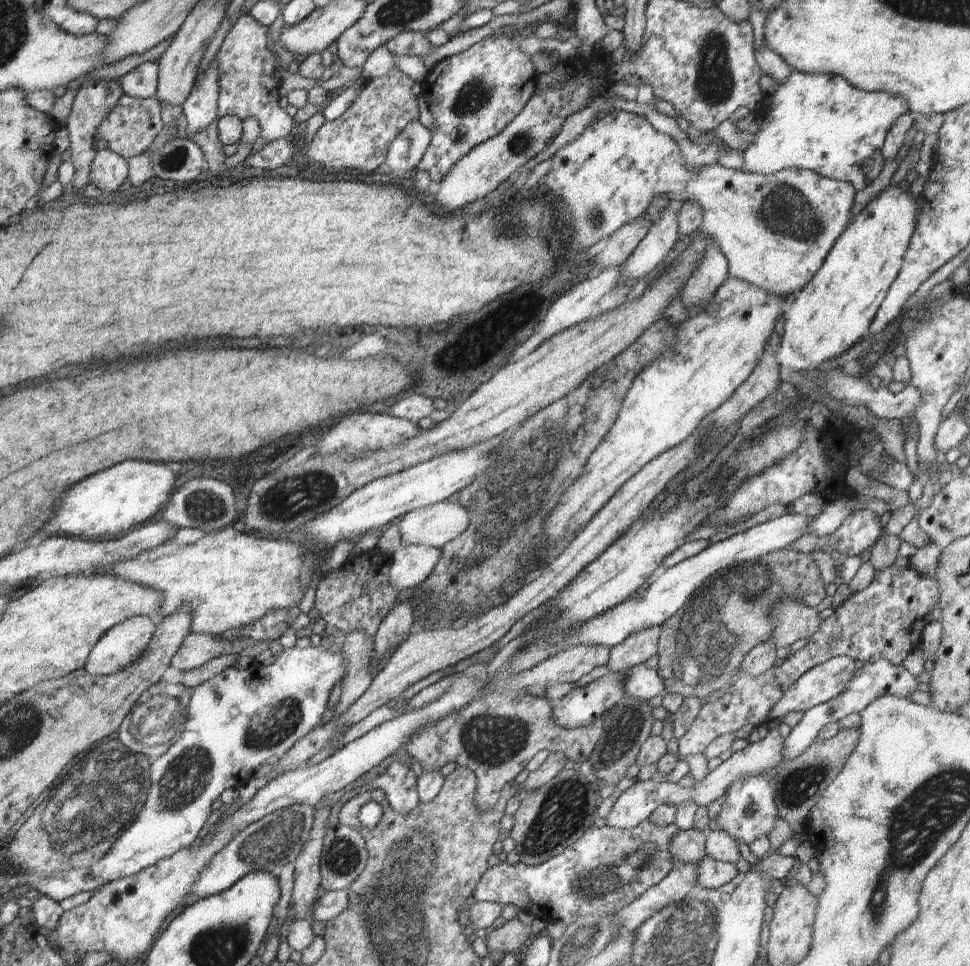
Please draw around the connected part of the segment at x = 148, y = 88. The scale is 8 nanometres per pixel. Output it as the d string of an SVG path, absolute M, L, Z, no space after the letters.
M146 61L121 76L119 85L123 94L137 99L155 97L158 68L157 61Z

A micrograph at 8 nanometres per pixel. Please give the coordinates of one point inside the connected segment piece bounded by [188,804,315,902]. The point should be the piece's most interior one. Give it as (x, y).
(278, 838)

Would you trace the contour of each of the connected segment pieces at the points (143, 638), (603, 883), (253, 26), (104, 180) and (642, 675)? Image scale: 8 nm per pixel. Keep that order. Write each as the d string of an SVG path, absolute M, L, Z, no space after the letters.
M145 615L136 616L110 628L94 644L84 668L91 676L109 676L117 674L142 657L156 631L155 623Z
M644 820L632 829L614 829L611 827L589 827L583 836L564 852L538 865L526 865L519 861L516 865L509 864L505 859L500 862L493 859L489 868L479 879L473 897L477 901L516 906L521 915L540 919L546 923L560 920L566 927L575 924L581 917L604 917L629 906L648 888L659 884L674 868L675 861L669 852L669 845L676 837L680 828L672 822L670 825L659 826Z
M240 15L238 21L230 29L226 35L220 50L218 51L218 72L220 72L220 90L217 102L218 118L228 115L238 116L242 121L246 118L254 118L260 126L260 136L266 144L280 140L284 136L288 136L295 132L296 124L293 118L286 113L285 109L278 104L280 92L278 80L273 73L276 70L276 58L274 54L268 50L268 28L258 24L256 20L252 20L252 16Z
M110 149L97 150L90 164L90 180L101 192L116 192L129 177L127 159Z
M639 665L625 673L627 674L624 684L625 697L650 701L666 694L663 679L657 670L649 670L644 665Z

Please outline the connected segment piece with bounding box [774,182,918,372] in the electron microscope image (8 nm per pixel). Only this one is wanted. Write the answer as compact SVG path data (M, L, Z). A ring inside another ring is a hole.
M906 182L902 185L890 184L853 218L851 226L833 245L822 267L804 289L790 295L783 309L785 322L780 347L774 354L775 362L782 366L782 369L800 372L822 368L826 362L845 354L868 334L892 282L898 277L900 268L903 268L905 253L915 232L915 212L918 208L916 200L911 198L911 191Z

